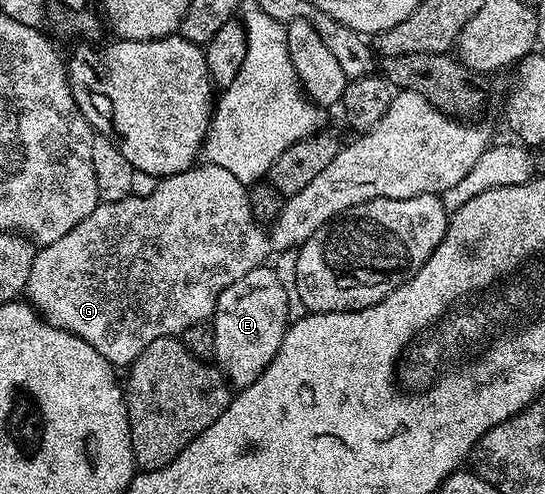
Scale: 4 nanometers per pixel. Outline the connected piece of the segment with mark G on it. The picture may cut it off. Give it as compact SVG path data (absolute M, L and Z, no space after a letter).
M400 90L394 96L393 102L387 107L383 119L377 126L370 129L368 133L354 136L352 138L354 141L350 145L348 143L342 144L341 150L335 155L335 159L331 159L331 163L327 163L327 167L323 167L323 171L319 171L319 175L315 175L315 179L311 179L311 183L307 183L307 187L303 187L303 191L299 191L282 204L281 216L272 222L273 234L270 237L265 234L266 226L254 219L249 206L249 194L246 186L244 184L241 186L241 181L232 173L232 168L215 167L208 163L201 163L182 173L162 177L154 184L157 186L150 193L143 194L142 197L130 195L118 201L101 201L95 207L95 211L91 211L91 215L87 215L87 219L83 219L75 227L71 227L71 231L67 231L67 235L63 235L63 239L55 239L55 243L40 246L33 254L31 273L25 284L24 296L29 304L46 321L53 324L56 329L66 329L67 332L79 339L91 343L91 347L95 347L95 351L99 351L99 355L103 355L103 359L107 359L110 365L128 367L141 354L143 347L155 343L155 339L176 337L187 327L191 327L191 323L209 321L213 316L217 300L222 291L231 283L235 283L235 279L247 275L247 271L266 264L270 260L268 257L271 256L270 258L272 258L274 256L273 245L277 248L277 251L299 247L311 234L319 231L319 227L323 227L329 222L332 217L337 217L343 211L361 205L365 201L374 201L380 197L383 199L411 199L415 195L423 195L424 193L440 195L447 191L447 187L455 187L455 183L459 183L459 179L463 179L463 175L467 175L467 171L471 171L471 167L475 167L475 163L479 163L479 155L483 155L483 151L488 149L491 144L488 131L481 125L473 124L477 123L466 123L456 117L448 117L446 113L434 107L430 101L423 99L423 95L415 95L415 91Z

